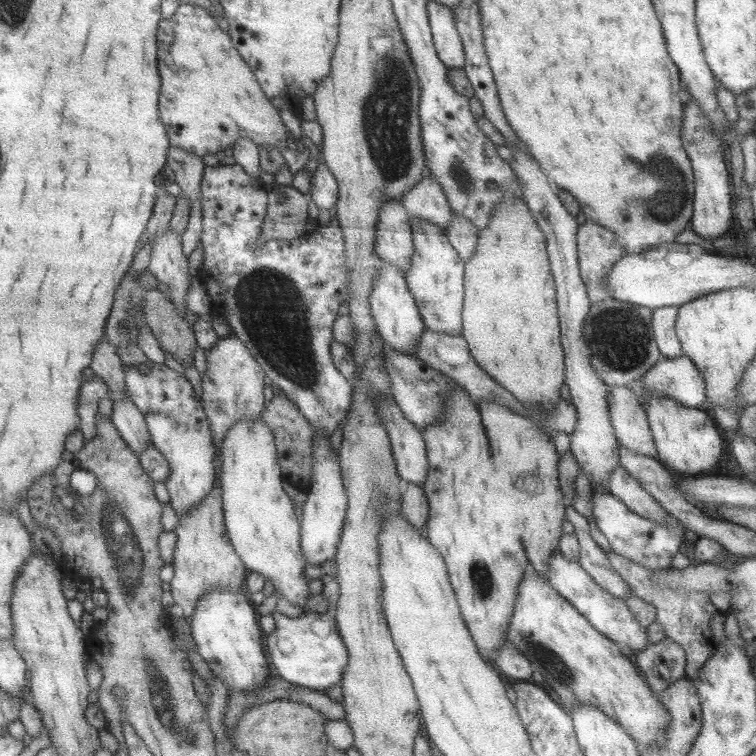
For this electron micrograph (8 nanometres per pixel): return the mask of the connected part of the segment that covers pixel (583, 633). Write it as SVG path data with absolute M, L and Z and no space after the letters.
M529 567L518 590L515 609L507 630L507 640L514 643L516 648L530 659L534 671L542 674L542 685L552 688L558 694L563 701L560 702L560 707L574 709L582 704L598 707L608 718L620 724L620 727L634 739L640 752L650 749L650 745L656 745L661 736L666 734L668 710L662 705L660 697L650 688L639 666L622 654L616 642L600 634L587 618L562 598L550 586L548 577L537 574L535 569Z

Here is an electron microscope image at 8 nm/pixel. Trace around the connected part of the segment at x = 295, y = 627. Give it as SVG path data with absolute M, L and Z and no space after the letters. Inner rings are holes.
M277 610L274 615L278 623L277 631L268 636L267 645L280 676L294 684L319 691L337 685L349 664L349 651L338 632L336 620L316 612L290 618Z

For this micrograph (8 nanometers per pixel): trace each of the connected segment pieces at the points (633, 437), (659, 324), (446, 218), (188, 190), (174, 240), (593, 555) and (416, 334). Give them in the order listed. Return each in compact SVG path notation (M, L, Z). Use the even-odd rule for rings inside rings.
M610 387L609 413L619 446L656 458L656 445L645 408L637 403L630 388Z
M674 306L653 309L653 333L659 352L665 359L683 355L681 342L675 331L678 309Z
M431 174L423 175L423 179L403 196L401 204L412 218L430 221L442 230L448 229L453 216L442 187Z
M172 146L169 164L175 172L176 182L183 190L182 196L190 200L193 208L194 202L201 200L203 196L206 162L193 152L182 150L179 146Z
M170 228L166 235L154 239L151 243L154 244L154 255L150 271L159 281L170 287L177 309L182 316L188 316L188 294L193 276L190 274L189 256L185 254L185 237Z
M574 506L568 507L566 520L575 527L575 535L579 540L581 552L579 563L582 568L599 584L604 590L621 599L632 596L631 588L624 579L614 570L608 555L598 546L592 538L588 529L587 517L576 512Z
M385 263L380 272L377 281L374 282L373 293L370 294L370 307L373 309L378 332L381 334L385 346L412 355L412 351L420 342L422 333L426 329L419 308L416 306L412 293L408 290L404 271Z

